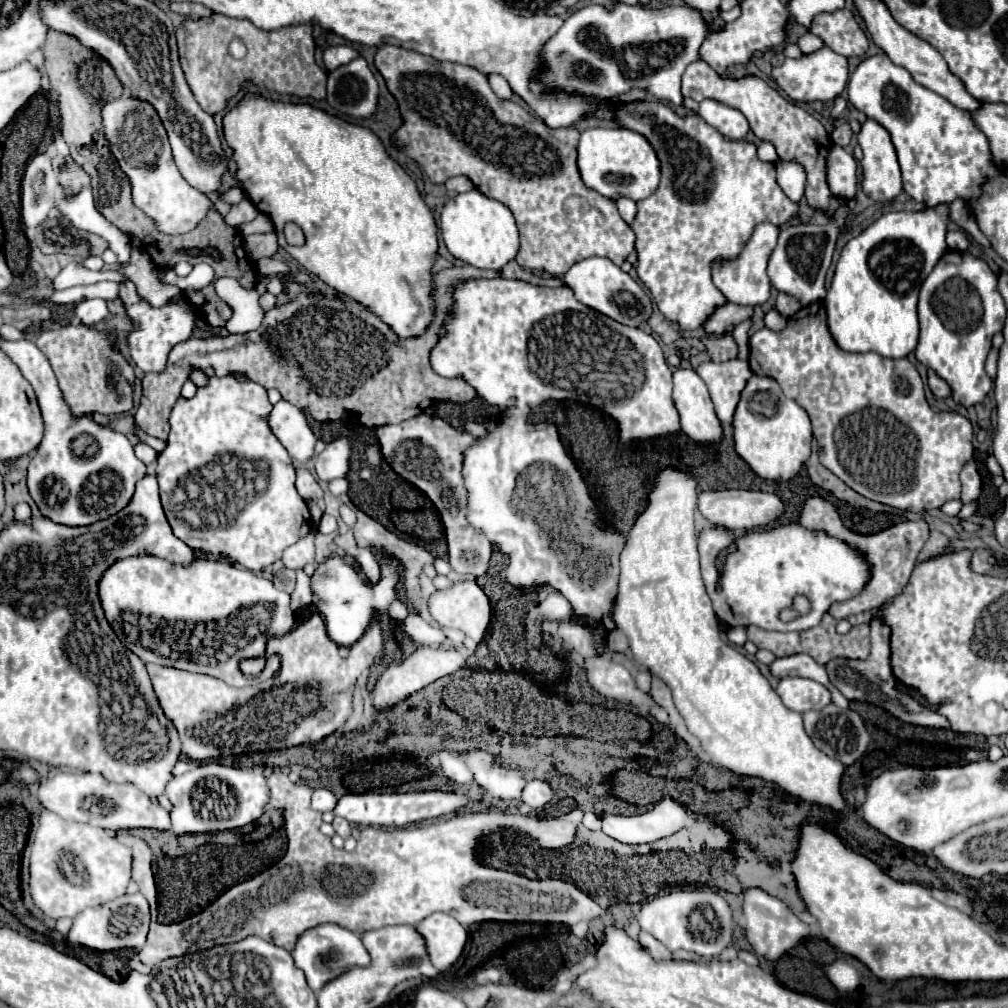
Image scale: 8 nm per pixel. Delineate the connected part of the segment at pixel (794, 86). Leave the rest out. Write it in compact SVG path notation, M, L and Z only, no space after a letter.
M822 47L820 51L812 55L804 55L802 59L786 59L780 67L772 71L774 81L778 83L780 89L788 93L790 99L794 101L832 101L838 97L848 81L848 63L846 57L834 53L830 47Z

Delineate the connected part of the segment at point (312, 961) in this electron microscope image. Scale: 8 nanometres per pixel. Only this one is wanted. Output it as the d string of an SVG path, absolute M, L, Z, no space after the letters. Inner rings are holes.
M318 925L318 927L306 931L298 939L292 955L294 955L296 965L306 973L310 989L316 993L318 993L318 989L322 989L322 985L326 985L326 981L334 981L334 977L340 977L342 973L346 973L346 969L370 965L370 955L366 953L366 949L362 945L362 937L350 929L342 929L340 925ZM330 953L332 953L332 959L328 963L324 963L324 957L328 957Z

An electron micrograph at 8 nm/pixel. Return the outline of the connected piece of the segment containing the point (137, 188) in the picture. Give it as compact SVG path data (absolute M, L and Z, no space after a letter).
M120 97L102 107L102 121L106 139L110 141L110 151L132 181L134 205L140 207L162 233L182 235L192 231L206 217L212 203L204 193L198 193L198 189L188 185L176 169L166 131L154 107L132 97Z

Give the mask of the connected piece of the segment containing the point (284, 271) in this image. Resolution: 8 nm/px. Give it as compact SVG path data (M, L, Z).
M262 258L257 262L258 271L264 275L277 276L289 275L289 266L282 261L275 260L274 258Z

